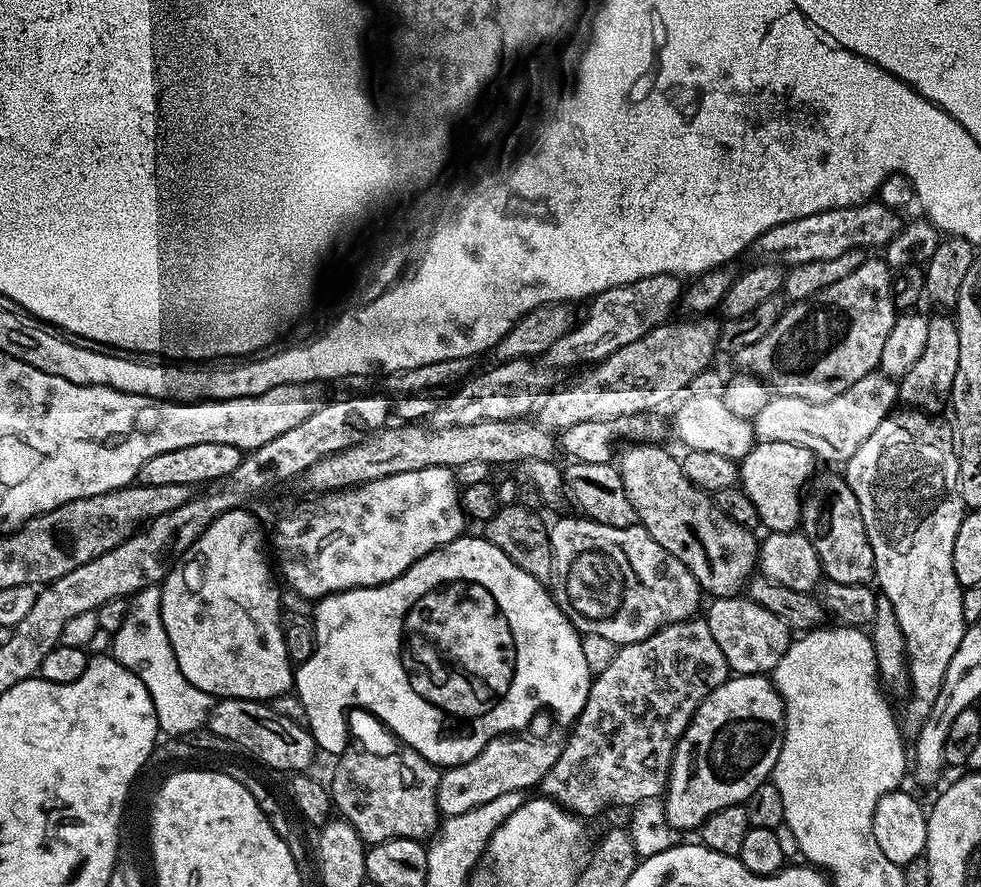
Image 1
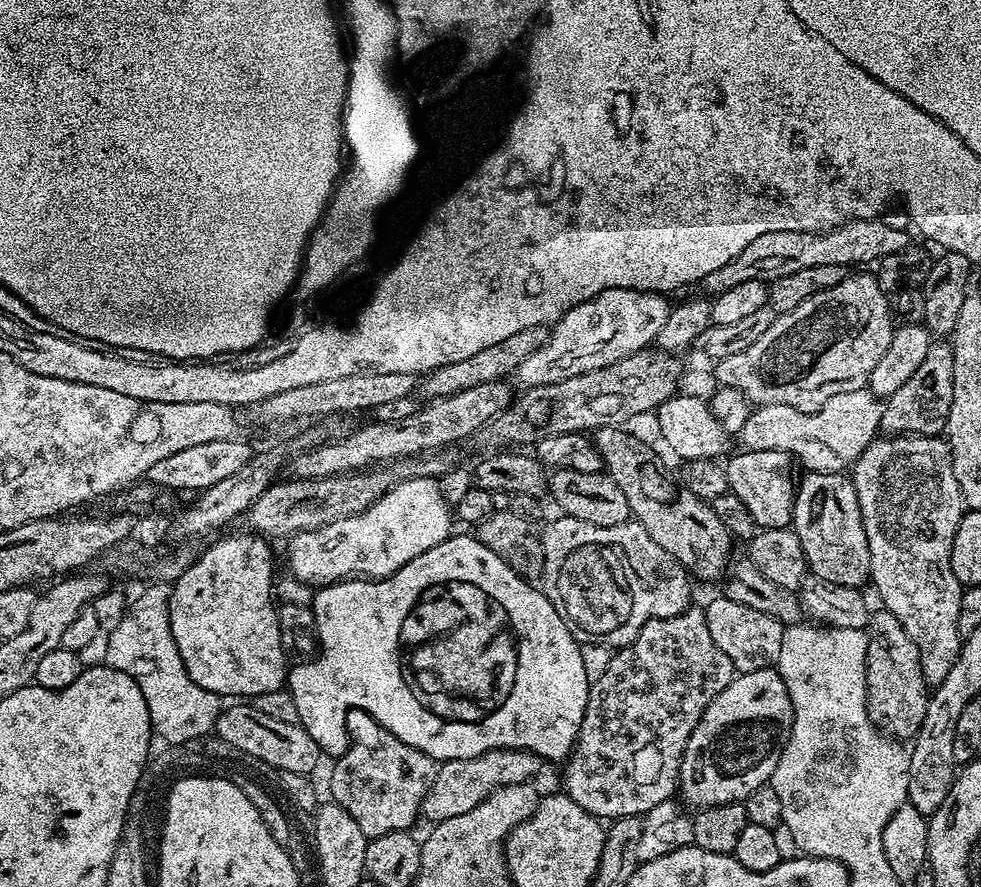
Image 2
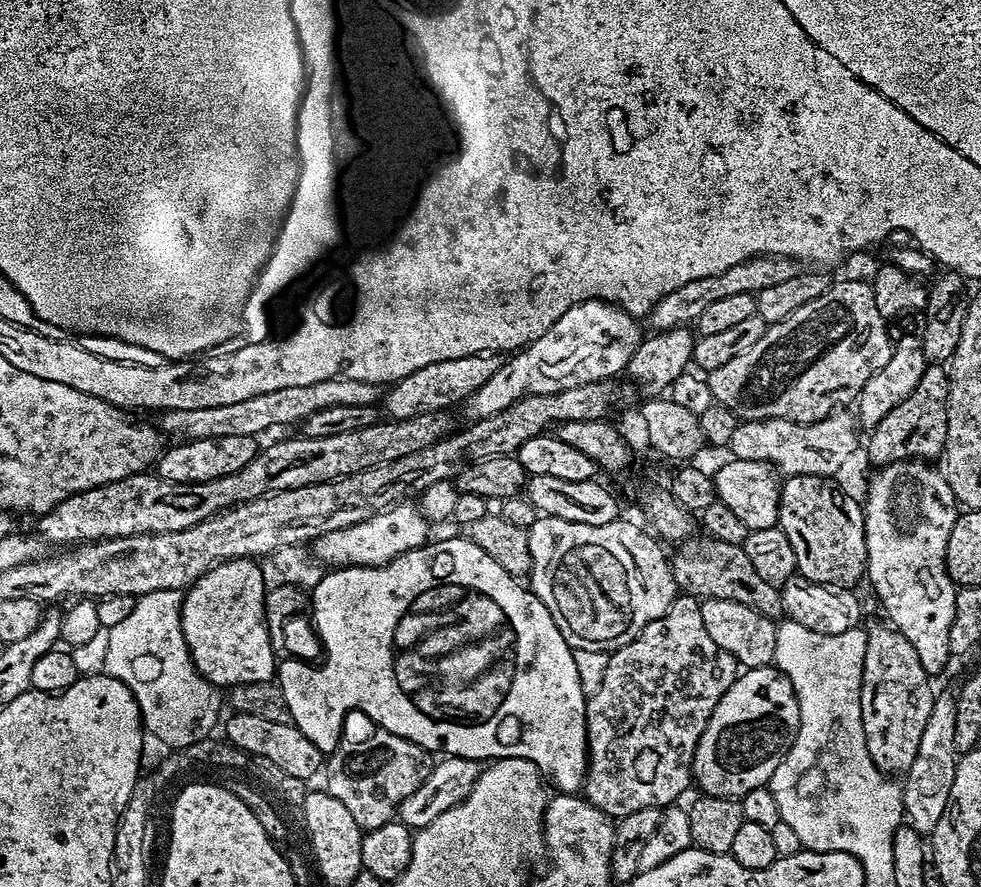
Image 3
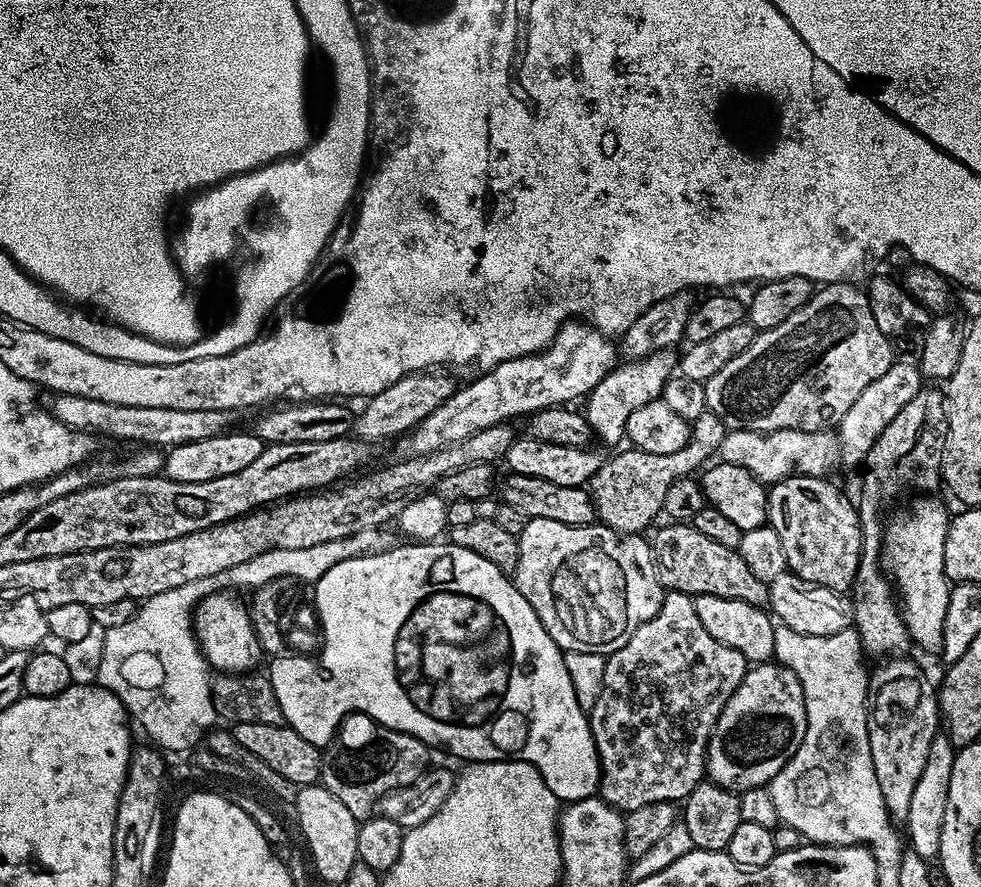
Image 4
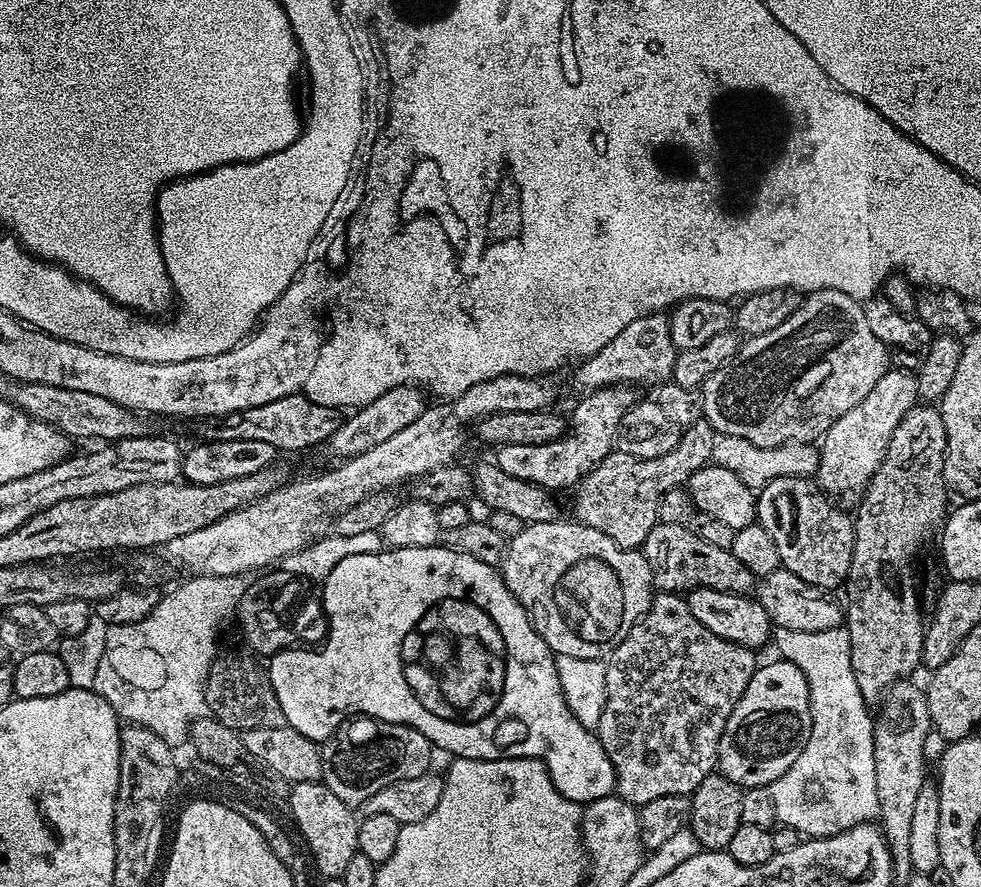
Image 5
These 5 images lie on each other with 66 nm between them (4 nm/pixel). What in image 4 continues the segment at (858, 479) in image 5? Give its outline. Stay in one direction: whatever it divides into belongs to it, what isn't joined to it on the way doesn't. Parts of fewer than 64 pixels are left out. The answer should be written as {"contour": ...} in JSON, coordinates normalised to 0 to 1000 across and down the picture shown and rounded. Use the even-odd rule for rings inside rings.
{"contour":[[[914,405],[907,417],[899,422],[899,426],[891,426],[891,431],[887,431],[887,435],[883,435],[883,440],[875,444],[875,453],[871,453],[871,458],[866,458],[866,462],[862,462],[862,467],[854,476],[856,519],[876,524],[885,513],[887,503],[895,498],[895,489],[899,489],[899,485],[903,485],[903,480],[911,476],[911,467],[915,467],[915,462],[919,462],[919,458],[924,458],[924,453],[928,453],[928,449],[932,449],[939,436],[938,416],[931,407],[929,410],[926,406]]]}

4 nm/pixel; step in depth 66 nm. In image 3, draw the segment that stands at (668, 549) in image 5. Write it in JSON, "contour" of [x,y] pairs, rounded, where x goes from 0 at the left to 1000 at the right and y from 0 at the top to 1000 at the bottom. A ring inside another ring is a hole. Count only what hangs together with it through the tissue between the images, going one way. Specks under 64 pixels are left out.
{"contour":[[[703,607],[694,612],[690,617],[693,619],[689,623],[686,621],[683,627],[687,656],[694,669],[724,676],[736,674],[756,679],[756,683],[765,683],[765,688],[773,688],[773,692],[790,700],[800,693],[796,664],[775,651],[755,614],[725,607],[709,608]]]}

